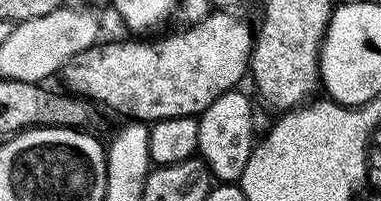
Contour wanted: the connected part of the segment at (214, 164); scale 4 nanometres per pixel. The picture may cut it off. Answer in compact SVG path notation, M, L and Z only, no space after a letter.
M237 88L218 96L210 108L198 115L198 154L208 165L208 173L220 184L239 183L252 154L252 104L242 91Z

